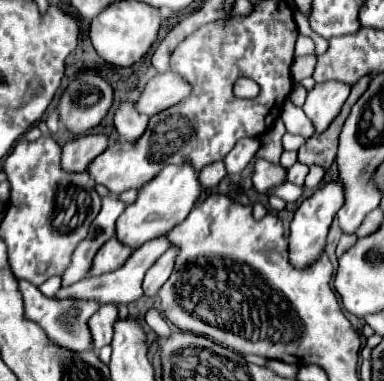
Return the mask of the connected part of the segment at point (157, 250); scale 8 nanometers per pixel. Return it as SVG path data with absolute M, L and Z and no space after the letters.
M157 237L153 241L147 241L145 245L141 245L139 249L135 249L131 255L129 255L129 261L125 261L125 265L121 269L115 269L113 273L105 273L101 277L85 277L83 281L77 281L75 285L71 287L61 287L57 297L93 297L93 299L99 299L101 303L109 303L109 301L115 301L115 303L131 303L131 301L137 301L141 295L143 295L143 289L141 289L141 283L143 283L143 277L147 273L147 269L171 247L169 239L167 237Z

